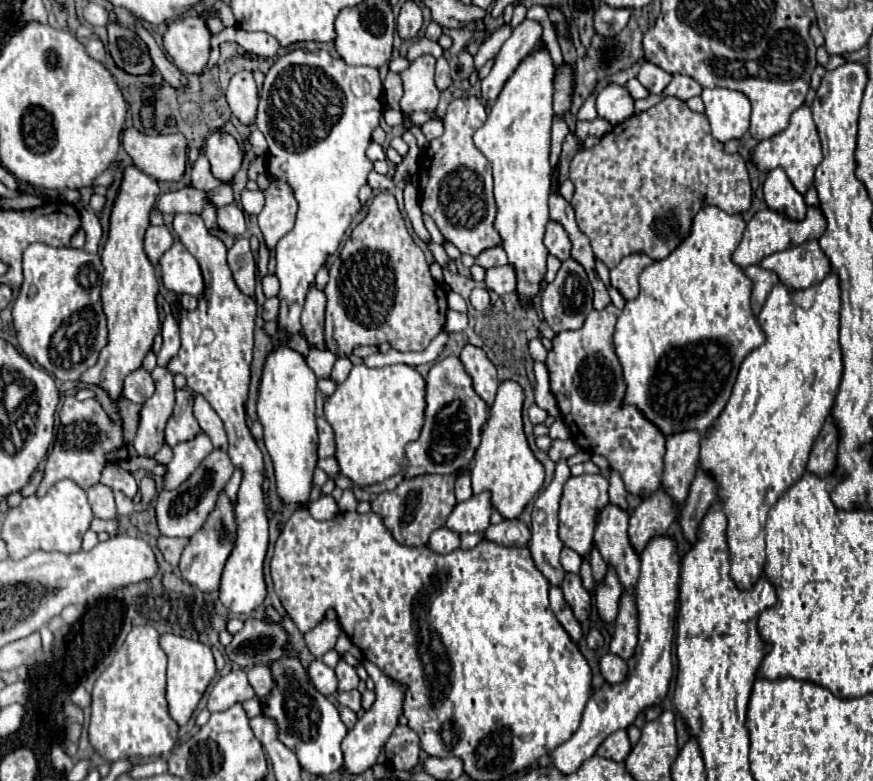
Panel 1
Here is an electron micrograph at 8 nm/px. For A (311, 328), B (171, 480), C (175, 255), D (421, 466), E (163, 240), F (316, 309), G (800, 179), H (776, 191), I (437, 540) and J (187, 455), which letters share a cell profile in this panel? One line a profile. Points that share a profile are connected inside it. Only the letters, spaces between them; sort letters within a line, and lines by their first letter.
A F
B J
C
D
E
G
H
I

